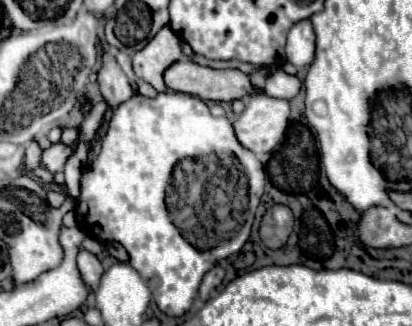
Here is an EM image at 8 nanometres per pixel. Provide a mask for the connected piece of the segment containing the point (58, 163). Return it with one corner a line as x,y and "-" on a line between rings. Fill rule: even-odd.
64,142
52,144
46,152
42,152
42,166
46,166
50,172
64,170
66,160
76,152
76,146
78,146
78,142
74,142
74,144
64,144

